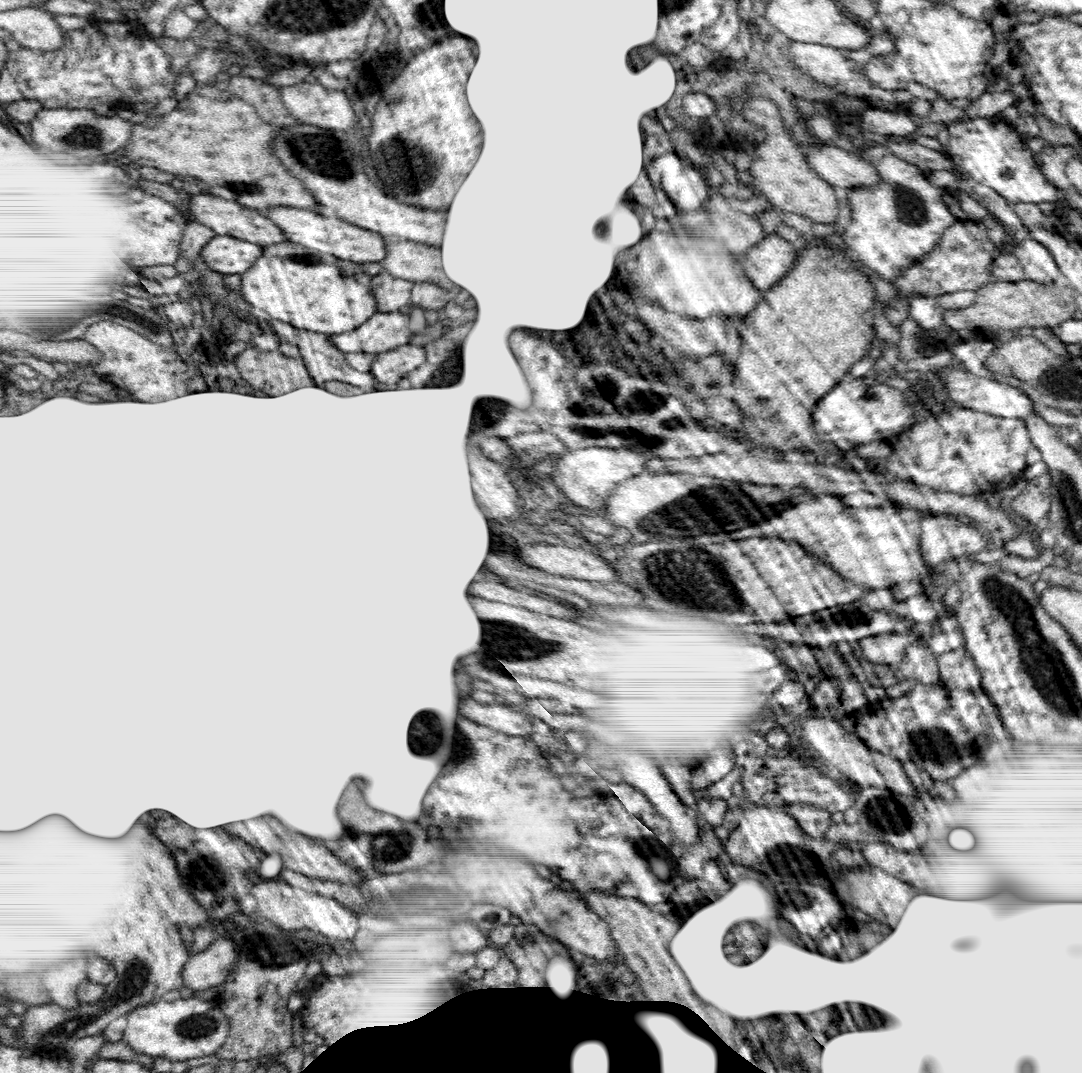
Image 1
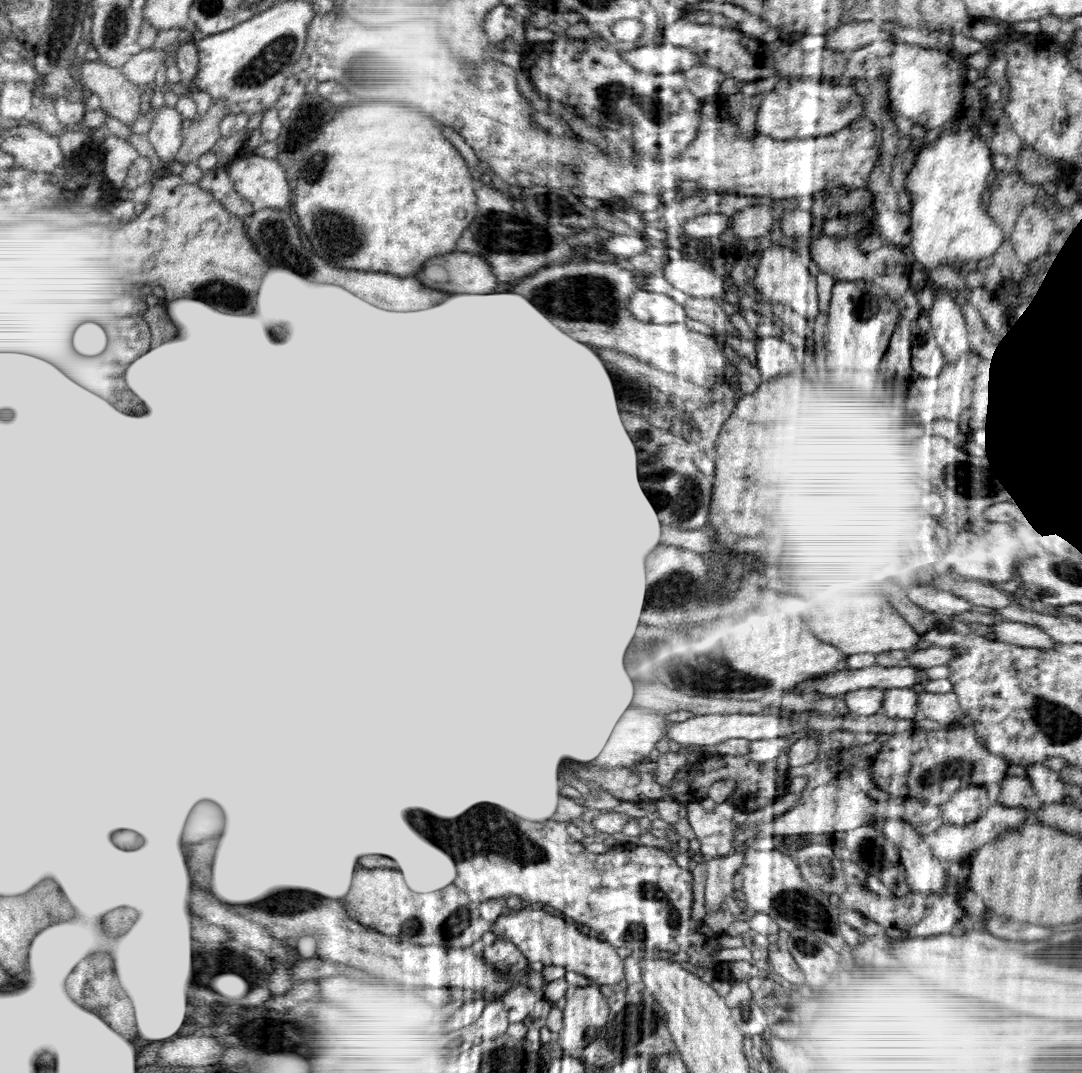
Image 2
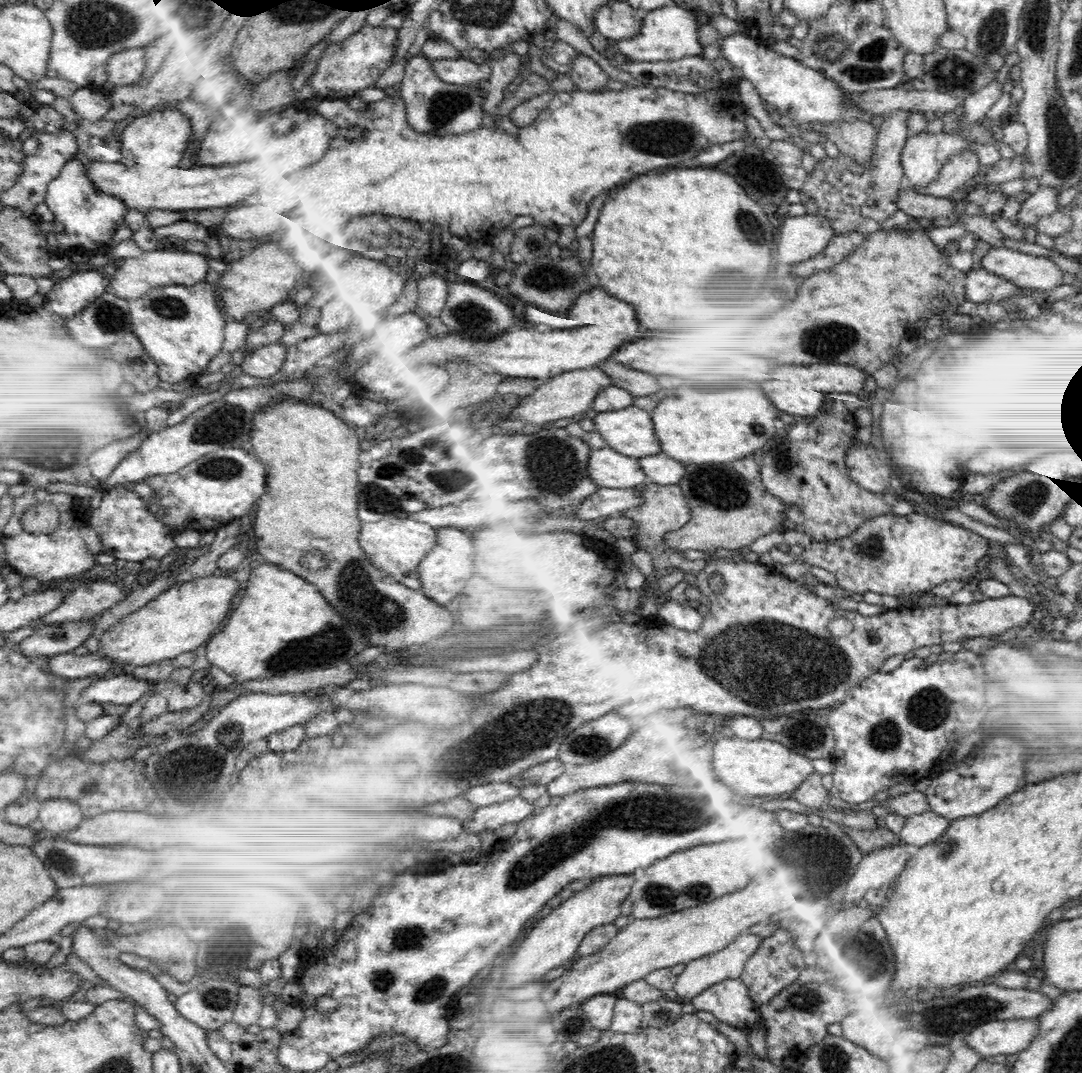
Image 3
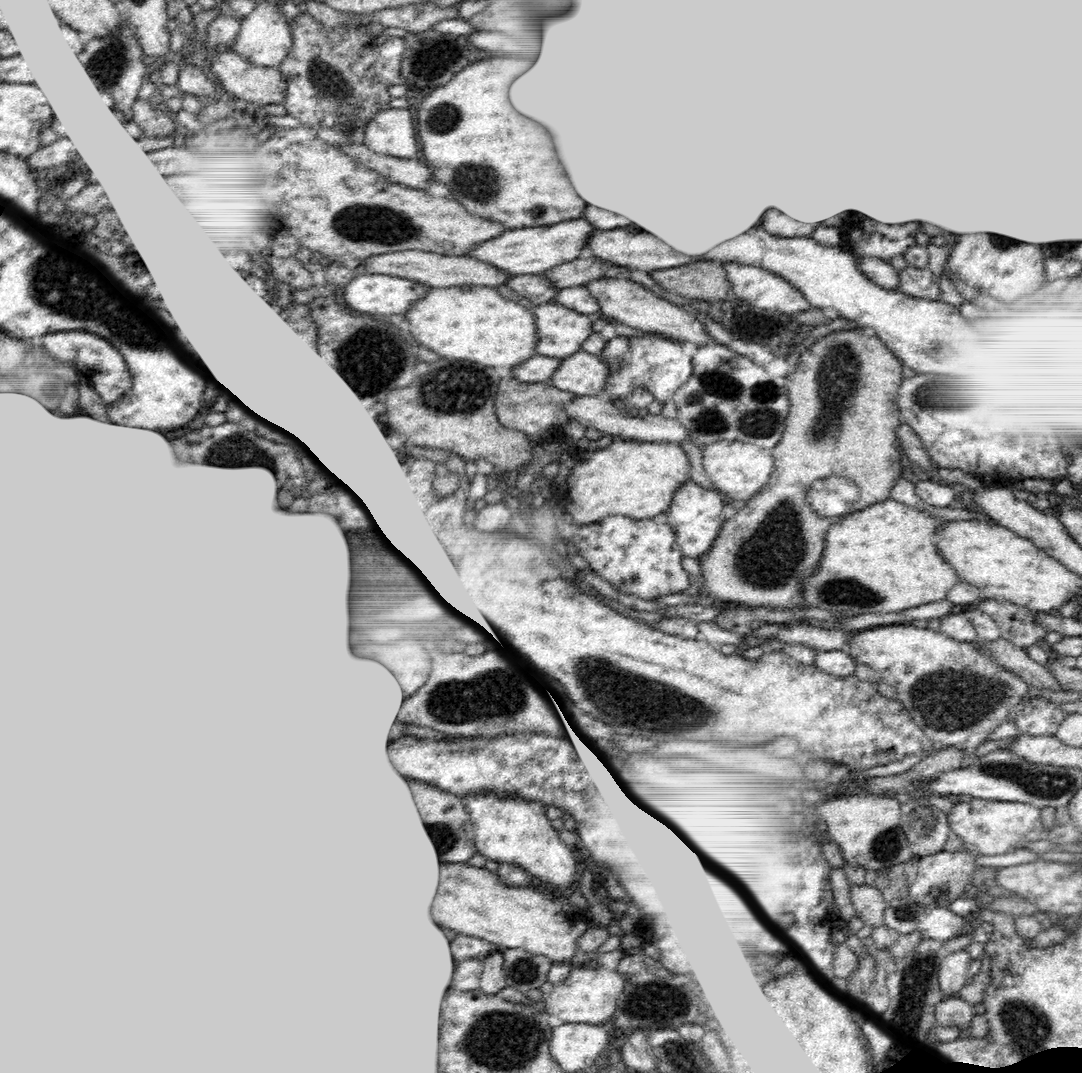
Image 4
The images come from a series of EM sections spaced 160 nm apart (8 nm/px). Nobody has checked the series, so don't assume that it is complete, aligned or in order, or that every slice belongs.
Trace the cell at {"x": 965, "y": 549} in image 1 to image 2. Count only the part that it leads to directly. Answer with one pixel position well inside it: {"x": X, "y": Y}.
{"x": 930, "y": 598}

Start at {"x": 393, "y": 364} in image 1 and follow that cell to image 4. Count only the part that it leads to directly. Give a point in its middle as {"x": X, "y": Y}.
{"x": 584, "y": 375}

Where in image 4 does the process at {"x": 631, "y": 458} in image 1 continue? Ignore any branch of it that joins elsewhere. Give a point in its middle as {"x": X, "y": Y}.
{"x": 696, "y": 515}

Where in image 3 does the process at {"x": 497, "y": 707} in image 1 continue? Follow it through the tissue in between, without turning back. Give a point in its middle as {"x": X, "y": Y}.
{"x": 487, "y": 819}

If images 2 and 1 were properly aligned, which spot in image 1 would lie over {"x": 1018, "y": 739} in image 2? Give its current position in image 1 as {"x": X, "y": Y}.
{"x": 1032, "y": 712}

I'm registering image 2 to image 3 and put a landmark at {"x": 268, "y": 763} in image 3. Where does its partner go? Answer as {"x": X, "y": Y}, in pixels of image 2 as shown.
{"x": 771, "y": 763}

